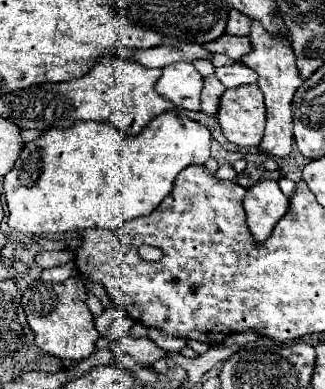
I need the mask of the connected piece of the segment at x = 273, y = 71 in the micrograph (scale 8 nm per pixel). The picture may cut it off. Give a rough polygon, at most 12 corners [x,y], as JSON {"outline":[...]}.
{"outline":[[257,22],[241,62],[259,74],[267,126],[259,148],[293,152],[291,100],[303,80],[291,46]]}

